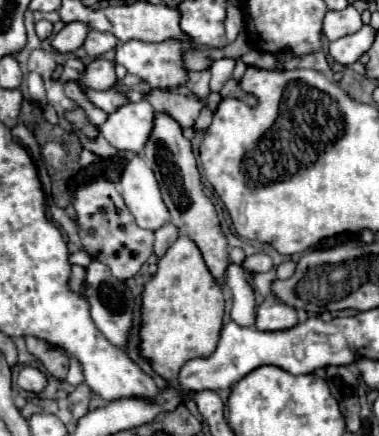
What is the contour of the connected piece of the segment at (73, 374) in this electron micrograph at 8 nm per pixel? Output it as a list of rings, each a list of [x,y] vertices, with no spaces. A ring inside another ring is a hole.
[[[71,358],[71,366],[69,366],[69,374],[67,374],[67,380],[77,386],[83,382],[83,368],[79,368],[79,360]]]

